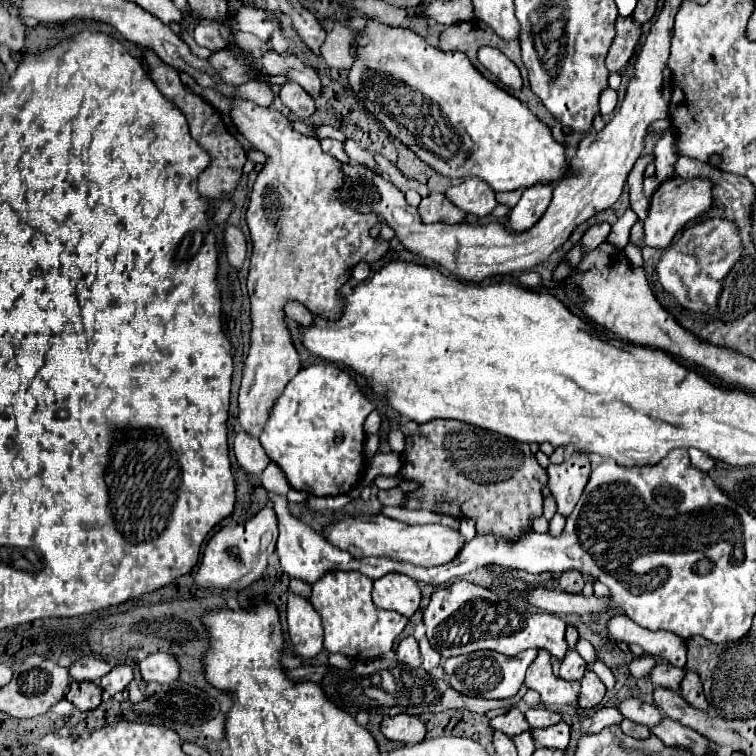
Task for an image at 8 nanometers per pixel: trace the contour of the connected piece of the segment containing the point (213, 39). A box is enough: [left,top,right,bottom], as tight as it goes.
[193,21,227,52]

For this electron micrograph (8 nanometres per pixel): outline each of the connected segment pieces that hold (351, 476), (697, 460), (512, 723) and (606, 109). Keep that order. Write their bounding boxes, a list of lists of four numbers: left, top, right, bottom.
[[260,363,374,497],[688,448,716,473],[490,707,530,737],[600,89,618,115]]

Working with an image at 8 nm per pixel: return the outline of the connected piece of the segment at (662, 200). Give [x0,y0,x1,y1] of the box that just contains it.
[644,175,714,249]

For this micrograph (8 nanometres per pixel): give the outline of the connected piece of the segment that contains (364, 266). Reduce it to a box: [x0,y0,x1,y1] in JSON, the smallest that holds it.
[348,263,370,285]

